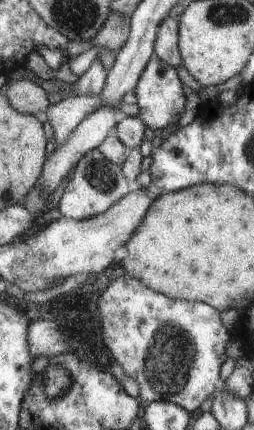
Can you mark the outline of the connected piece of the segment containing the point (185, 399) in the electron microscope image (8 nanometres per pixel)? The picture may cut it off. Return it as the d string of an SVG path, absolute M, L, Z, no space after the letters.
M125 275L103 290L99 302L92 307L100 311L101 337L108 354L122 365L126 375L133 377L140 387L140 397L150 403L164 400L175 403L192 413L208 395L214 393L218 373L226 361L226 347L230 341L228 328L220 318L220 311L204 302L174 299L154 291L135 276Z

